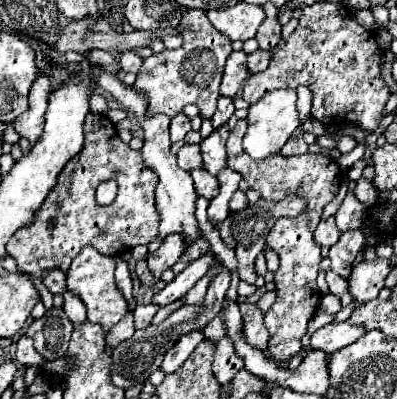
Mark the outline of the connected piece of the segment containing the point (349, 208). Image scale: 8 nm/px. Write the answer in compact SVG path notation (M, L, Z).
M350 182L348 184L348 194L344 198L344 204L336 212L336 226L340 228L340 232L352 230L352 228L360 228L360 224L366 220L368 208L362 202L356 200L354 188L356 188L356 182Z

